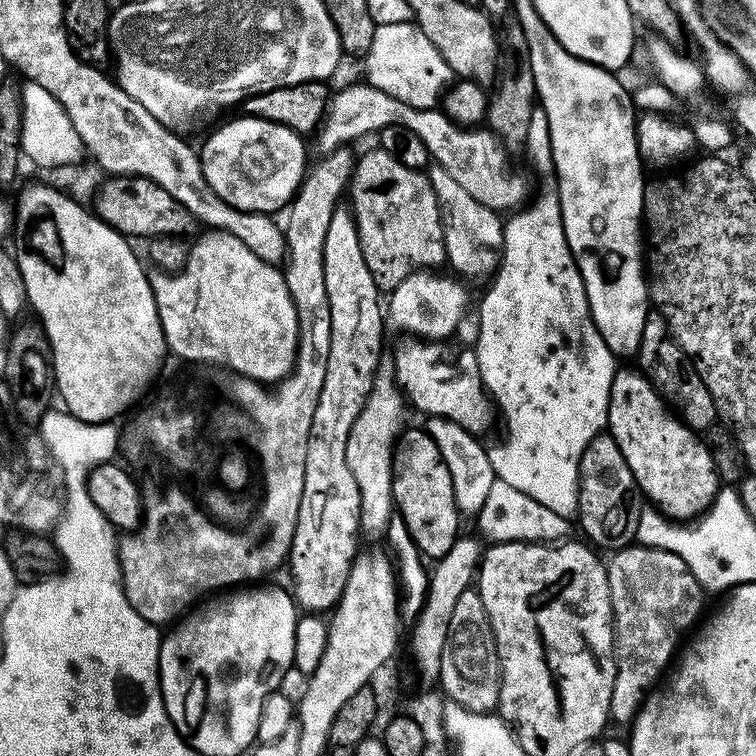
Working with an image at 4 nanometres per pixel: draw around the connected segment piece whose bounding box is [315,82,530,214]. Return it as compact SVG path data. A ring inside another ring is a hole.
M361 82L361 84L348 84L345 88L340 88L331 93L328 101L328 110L324 114L323 121L318 129L318 135L315 137L316 144L320 147L321 153L333 152L338 147L345 145L348 140L356 140L359 136L368 136L378 134L386 126L406 126L422 138L422 142L428 148L428 155L437 165L445 168L447 174L450 174L459 185L476 198L483 206L490 207L499 214L508 214L513 210L519 209L521 205L529 199L528 184L512 169L509 153L503 144L496 138L496 133L491 130L476 132L475 127L461 126L456 121L449 118L447 112L439 107L435 108L415 108L399 101L398 98L391 97L390 94L383 93L376 89L370 83Z

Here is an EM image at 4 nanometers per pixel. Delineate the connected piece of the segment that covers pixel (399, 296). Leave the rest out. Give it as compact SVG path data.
M413 270L408 273L398 286L392 289L386 300L386 320L400 332L409 332L409 337L419 338L425 342L444 342L448 335L464 320L464 311L468 308L468 288L463 279L455 275L443 276L440 270Z

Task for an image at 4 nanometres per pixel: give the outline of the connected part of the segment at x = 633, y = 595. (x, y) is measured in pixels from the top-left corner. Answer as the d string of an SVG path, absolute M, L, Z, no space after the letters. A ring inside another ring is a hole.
M633 542L626 548L615 549L611 553L612 561L607 561L608 581L610 582L610 598L612 599L612 623L616 629L616 673L614 674L614 694L610 694L609 717L624 726L631 725L636 719L640 707L644 705L650 693L657 687L655 682L650 682L654 674L661 677L669 671L674 657L670 650L678 650L682 641L678 634L686 634L701 619L700 611L704 608L705 589L700 587L698 578L670 550L661 548L647 548L646 545Z

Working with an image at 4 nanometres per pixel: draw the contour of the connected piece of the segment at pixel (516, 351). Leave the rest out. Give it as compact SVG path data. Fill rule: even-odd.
M536 107L530 114L530 130L526 156L532 159L536 172L548 176L544 189L529 199L519 210L503 221L504 244L499 267L480 300L480 329L476 332L476 361L480 380L491 403L504 415L508 440L500 440L488 448L490 466L497 480L507 482L522 494L530 494L554 514L572 518L580 503L580 459L586 446L605 431L608 423L610 382L618 367L614 356L595 328L583 286L582 274L571 256L563 229L562 208L555 179L555 164L551 158L550 127L546 111Z

